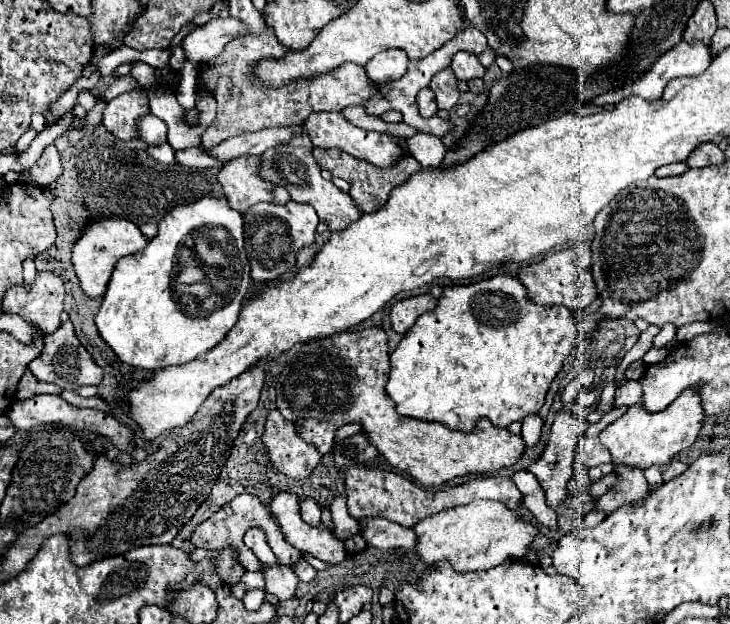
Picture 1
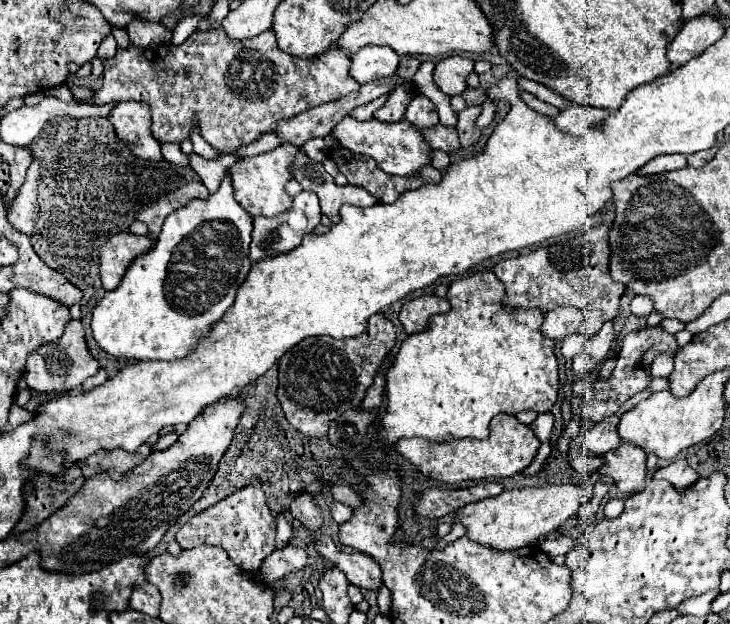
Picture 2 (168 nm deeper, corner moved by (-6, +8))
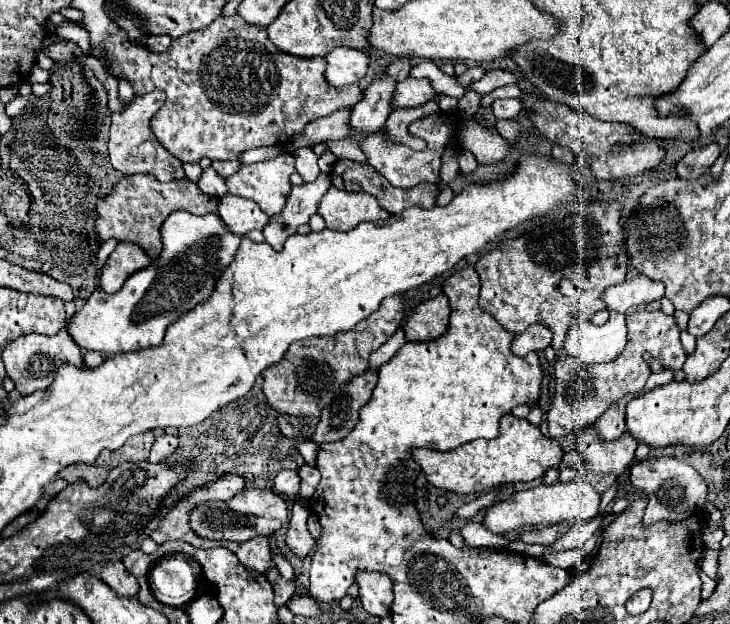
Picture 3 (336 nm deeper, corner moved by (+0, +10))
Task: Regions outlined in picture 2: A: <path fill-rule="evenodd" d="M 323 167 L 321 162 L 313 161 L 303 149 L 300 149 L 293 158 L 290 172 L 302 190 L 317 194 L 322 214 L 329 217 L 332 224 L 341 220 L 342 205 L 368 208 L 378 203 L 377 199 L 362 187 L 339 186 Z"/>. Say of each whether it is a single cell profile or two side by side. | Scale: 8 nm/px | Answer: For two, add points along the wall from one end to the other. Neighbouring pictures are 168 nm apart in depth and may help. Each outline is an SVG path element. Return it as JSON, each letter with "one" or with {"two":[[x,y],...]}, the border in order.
{"A":"one"}

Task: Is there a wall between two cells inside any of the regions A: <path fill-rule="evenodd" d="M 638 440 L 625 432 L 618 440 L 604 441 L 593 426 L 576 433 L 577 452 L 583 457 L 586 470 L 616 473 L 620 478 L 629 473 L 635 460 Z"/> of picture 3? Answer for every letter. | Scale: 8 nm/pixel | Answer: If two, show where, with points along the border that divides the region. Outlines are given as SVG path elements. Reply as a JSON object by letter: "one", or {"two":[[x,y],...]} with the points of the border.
{"A":"one"}

